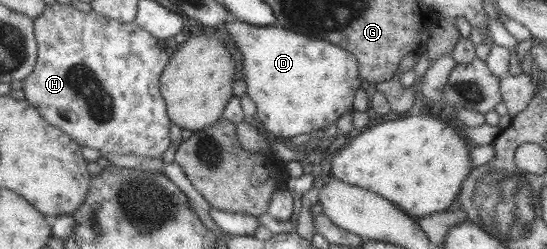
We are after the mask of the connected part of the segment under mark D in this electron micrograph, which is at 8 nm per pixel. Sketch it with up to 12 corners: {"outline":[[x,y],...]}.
{"outline":[[230,19],[269,139],[353,113],[350,52]]}

